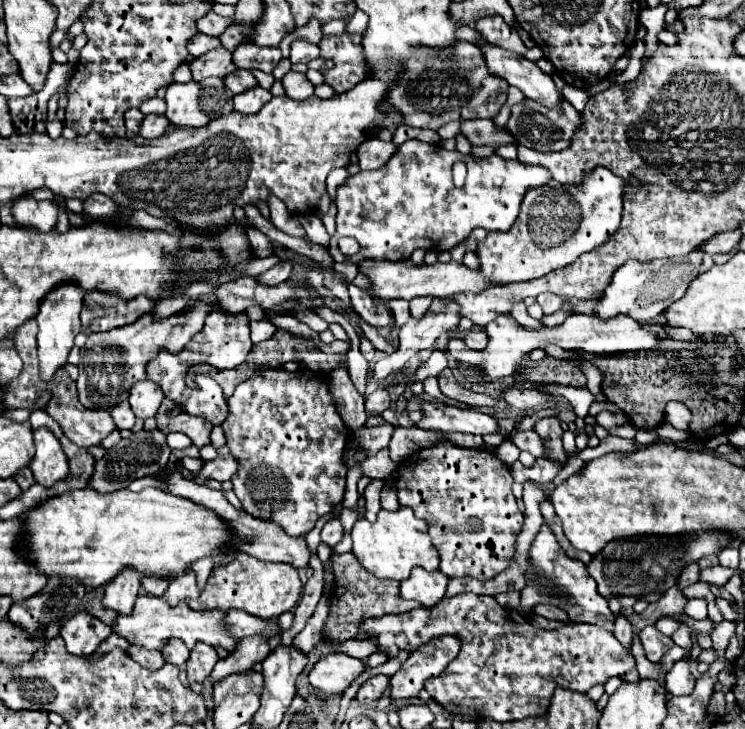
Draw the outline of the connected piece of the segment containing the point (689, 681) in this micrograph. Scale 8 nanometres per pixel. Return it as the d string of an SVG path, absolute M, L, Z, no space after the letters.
M679 660L671 672L665 676L665 686L671 696L687 696L695 688L695 678L689 672L689 664L685 660Z

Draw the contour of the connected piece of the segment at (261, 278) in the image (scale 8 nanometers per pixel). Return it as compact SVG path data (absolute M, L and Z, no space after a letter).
M283 258L277 266L273 266L271 270L267 270L267 272L263 272L263 274L259 274L259 276L257 276L257 282L263 284L263 286L275 286L275 284L281 284L281 282L289 280L291 268L293 268L293 260Z

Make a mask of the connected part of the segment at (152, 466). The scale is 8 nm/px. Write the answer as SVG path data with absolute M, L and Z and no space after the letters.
M159 430L153 432L137 432L129 440L121 440L113 450L107 450L103 458L95 462L95 472L91 474L87 486L97 492L115 492L127 488L133 480L151 476L163 468L167 468L171 456L171 448L165 442L165 434Z

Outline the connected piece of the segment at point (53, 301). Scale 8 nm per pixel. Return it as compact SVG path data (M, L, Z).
M75 284L57 286L43 300L39 314L35 318L39 324L37 352L39 352L39 370L41 370L43 380L51 380L55 376L55 372L67 364L67 356L73 348L73 340L81 332L81 322L79 322L81 308L83 308L83 290L77 288Z

